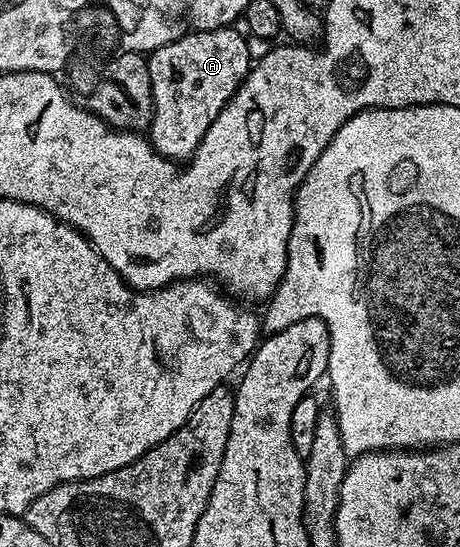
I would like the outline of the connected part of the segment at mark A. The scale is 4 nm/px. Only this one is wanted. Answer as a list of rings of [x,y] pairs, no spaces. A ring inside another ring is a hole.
[[[223,26],[220,30],[191,30],[180,33],[177,40],[150,51],[147,63],[149,80],[153,84],[155,114],[151,118],[149,141],[162,158],[190,159],[201,144],[205,132],[209,132],[209,124],[217,120],[221,108],[225,108],[227,101],[245,80],[253,65],[253,57],[251,58],[251,50],[247,47],[248,39],[240,34],[231,26]]]

